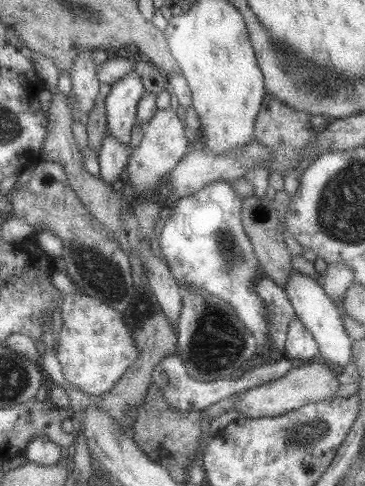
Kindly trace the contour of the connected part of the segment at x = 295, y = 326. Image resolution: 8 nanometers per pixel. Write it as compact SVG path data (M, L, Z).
M298 317L290 320L285 342L286 356L296 362L319 359L319 344Z

